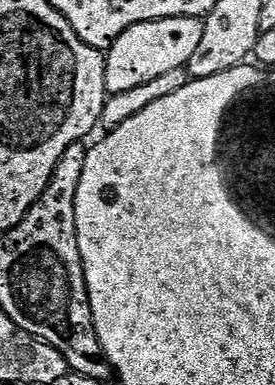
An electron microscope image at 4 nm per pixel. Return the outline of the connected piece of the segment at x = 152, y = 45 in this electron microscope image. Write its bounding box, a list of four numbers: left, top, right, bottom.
[107,18,203,94]

